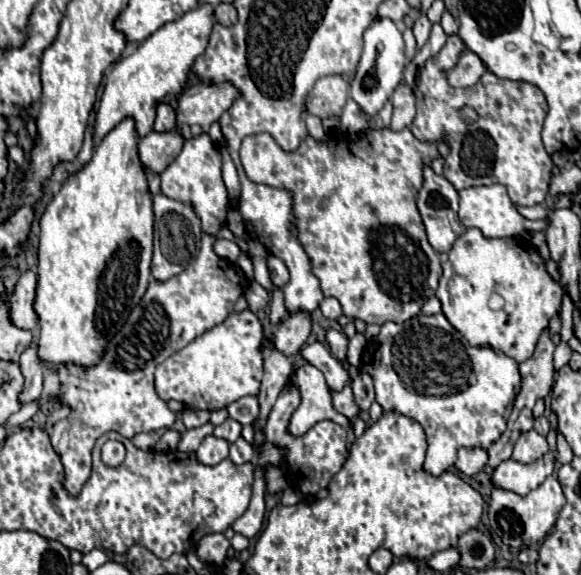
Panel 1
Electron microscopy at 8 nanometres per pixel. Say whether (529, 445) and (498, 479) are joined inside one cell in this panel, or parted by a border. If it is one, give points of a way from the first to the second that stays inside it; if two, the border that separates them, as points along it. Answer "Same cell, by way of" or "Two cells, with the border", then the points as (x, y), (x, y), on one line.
Two cells, with the border (511, 458), (514, 461), (517, 461), (518, 463), (533, 463), (534, 461), (537, 461), (540, 457), (543, 457), (549, 450)

